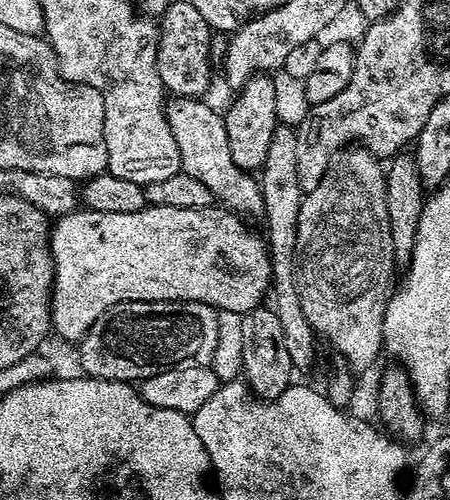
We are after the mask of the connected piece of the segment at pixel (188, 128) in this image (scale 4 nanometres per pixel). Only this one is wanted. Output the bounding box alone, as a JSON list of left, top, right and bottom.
[167,97,265,216]

